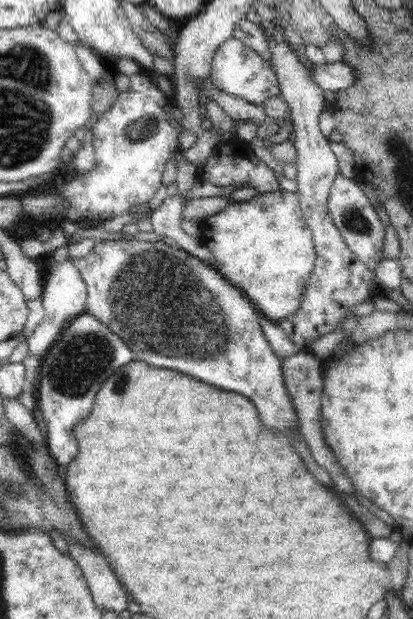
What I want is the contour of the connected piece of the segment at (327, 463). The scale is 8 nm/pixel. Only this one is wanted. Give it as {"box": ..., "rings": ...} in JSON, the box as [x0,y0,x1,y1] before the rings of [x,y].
{"box":[280,353,355,494],"rings":[[[298,353],[292,356],[284,356],[280,358],[280,368],[282,370],[282,377],[284,377],[284,387],[288,391],[288,397],[292,401],[294,413],[296,413],[296,424],[300,434],[308,443],[309,449],[312,451],[316,462],[321,468],[328,470],[330,476],[335,484],[335,488],[340,490],[340,494],[351,494],[355,488],[352,486],[350,477],[346,471],[340,466],[337,461],[332,448],[328,446],[322,422],[322,391],[323,391],[323,360],[314,355],[306,355]]]}

